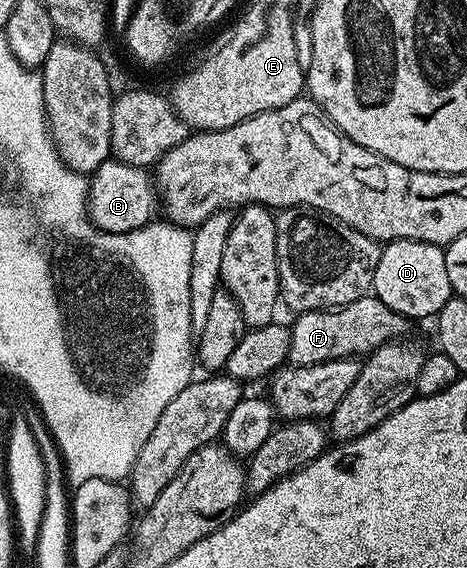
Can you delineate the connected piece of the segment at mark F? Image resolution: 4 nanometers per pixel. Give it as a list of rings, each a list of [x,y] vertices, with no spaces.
[[[375,294],[363,295],[345,307],[327,311],[302,311],[291,320],[288,363],[293,367],[312,367],[335,359],[367,357],[383,343],[399,340],[406,326],[403,315],[394,313]]]

